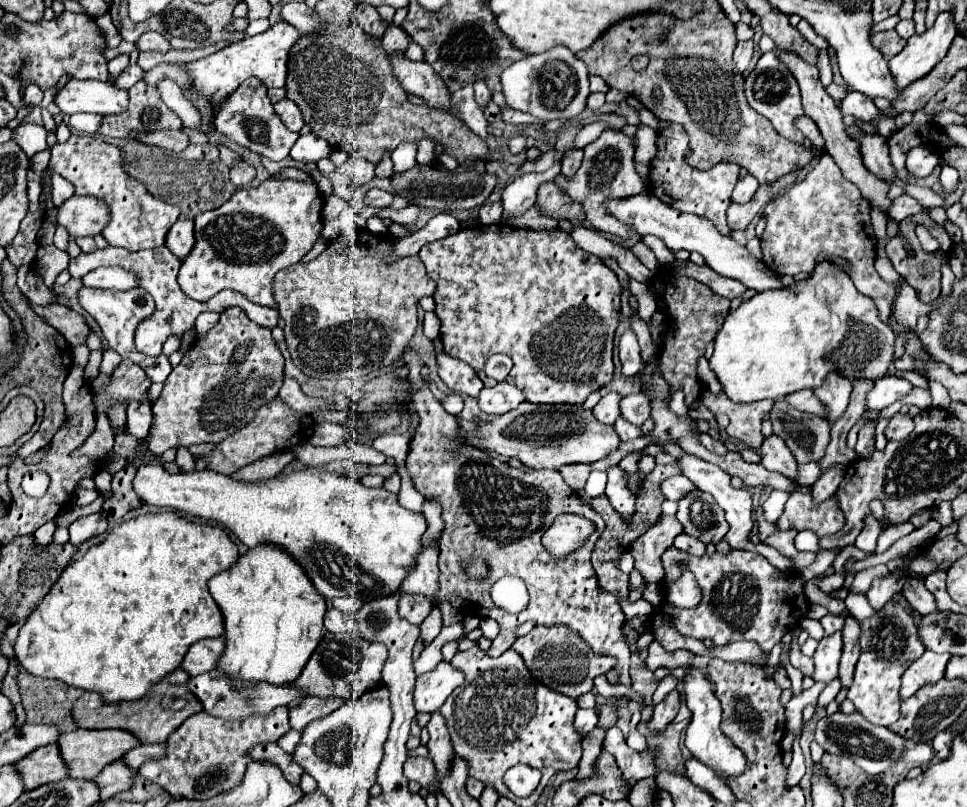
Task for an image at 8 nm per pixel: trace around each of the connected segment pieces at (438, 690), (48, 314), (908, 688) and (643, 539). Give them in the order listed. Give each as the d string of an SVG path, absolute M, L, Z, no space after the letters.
M441 662L435 670L417 676L413 692L415 710L427 714L437 712L461 682L463 674L459 674L459 670L455 670L449 662Z
M31 304L33 312L43 318L43 322L47 322L51 328L55 328L67 342L69 346L77 346L77 344L85 344L87 334L89 334L89 326L85 324L83 316L79 316L77 312L61 306L61 304L47 304L47 306L37 306Z
M927 650L919 660L915 660L905 670L905 674L901 678L899 698L905 700L905 698L913 696L919 688L939 682L943 678L943 670L945 670L949 658L951 658L949 654L935 654L935 652Z
M663 516L627 548L635 560L635 570L641 572L647 584L663 580L665 572L661 566L661 556L667 548L673 546L675 536L679 536L681 532L683 526L677 518Z

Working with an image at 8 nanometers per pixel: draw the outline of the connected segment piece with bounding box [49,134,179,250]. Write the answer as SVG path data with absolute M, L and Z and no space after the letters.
M73 134L65 144L55 144L51 148L49 168L75 186L75 194L95 196L111 206L111 222L103 230L103 236L111 246L121 246L127 250L159 248L165 244L169 228L179 218L179 208L161 202L147 194L145 186L135 178L129 178L123 170L123 154L119 148L101 142L95 136Z

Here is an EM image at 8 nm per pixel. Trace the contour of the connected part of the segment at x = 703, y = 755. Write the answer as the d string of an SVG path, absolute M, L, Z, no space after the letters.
M695 666L687 668L687 674L683 676L683 682L685 682L685 686L683 686L683 698L687 702L687 708L691 710L691 722L689 722L687 732L685 732L685 746L691 750L691 754L697 760L701 760L711 770L715 770L715 774L721 780L725 780L725 776L739 774L739 770L743 770L743 766L747 766L747 762L743 762L743 754L739 754L739 750L735 750L733 742L727 742L727 738L723 738L723 732L719 730L721 702L713 694L713 688L711 688L713 684Z

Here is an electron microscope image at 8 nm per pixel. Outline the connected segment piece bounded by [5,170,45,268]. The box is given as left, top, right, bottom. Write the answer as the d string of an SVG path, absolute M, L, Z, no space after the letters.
M33 170L27 172L27 196L29 196L29 210L27 216L21 222L19 234L15 236L15 240L5 248L7 250L7 258L17 266L25 266L25 264L33 264L35 256L37 256L37 232L41 228L41 222L45 220L45 210L39 204L39 196L41 196L41 178L39 174L35 174Z

